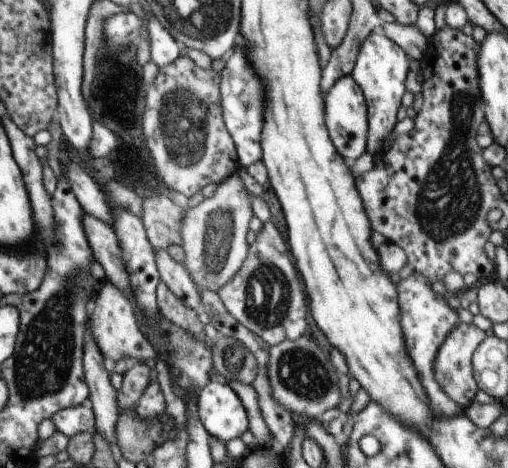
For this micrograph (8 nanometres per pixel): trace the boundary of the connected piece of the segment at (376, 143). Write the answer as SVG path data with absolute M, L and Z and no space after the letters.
M376 30L361 44L353 71L352 78L362 89L367 111L368 132L367 152L374 156L384 150L386 138L395 130L398 122L398 108L401 106L402 96L406 92L406 79L409 71L409 56L392 42L382 31Z

